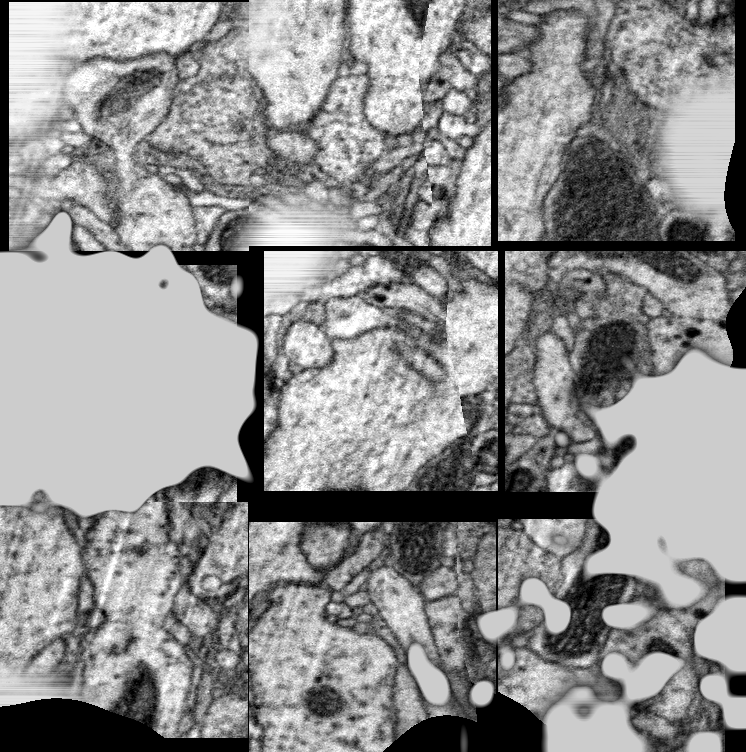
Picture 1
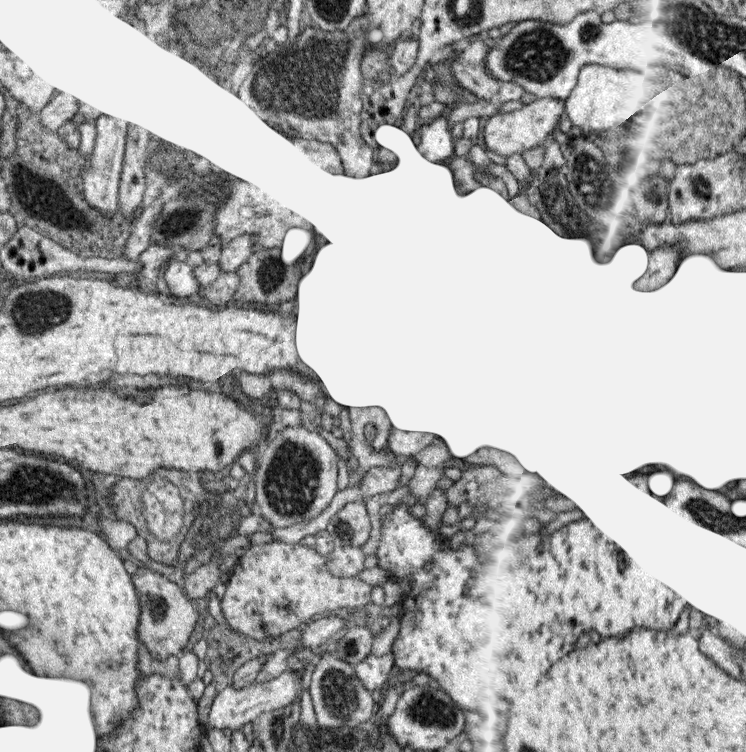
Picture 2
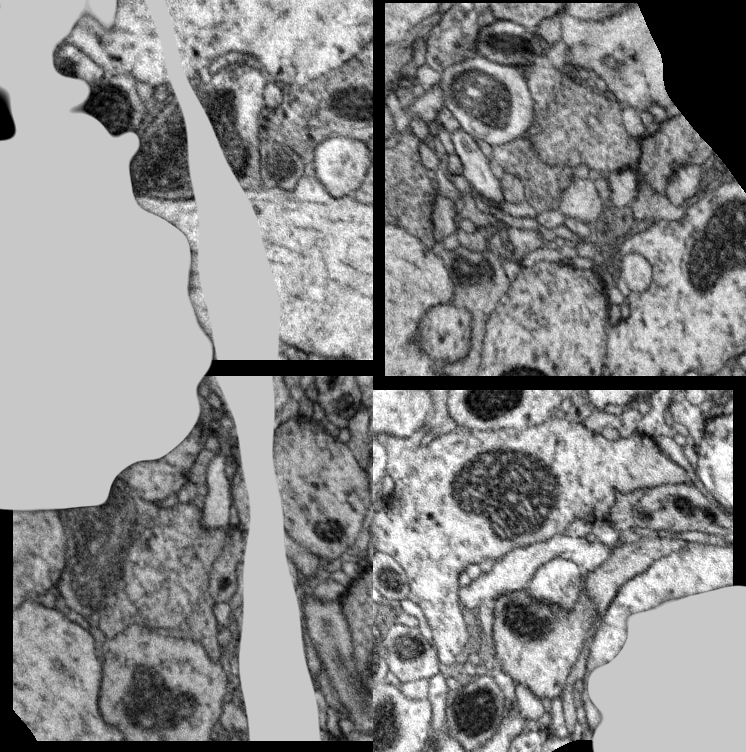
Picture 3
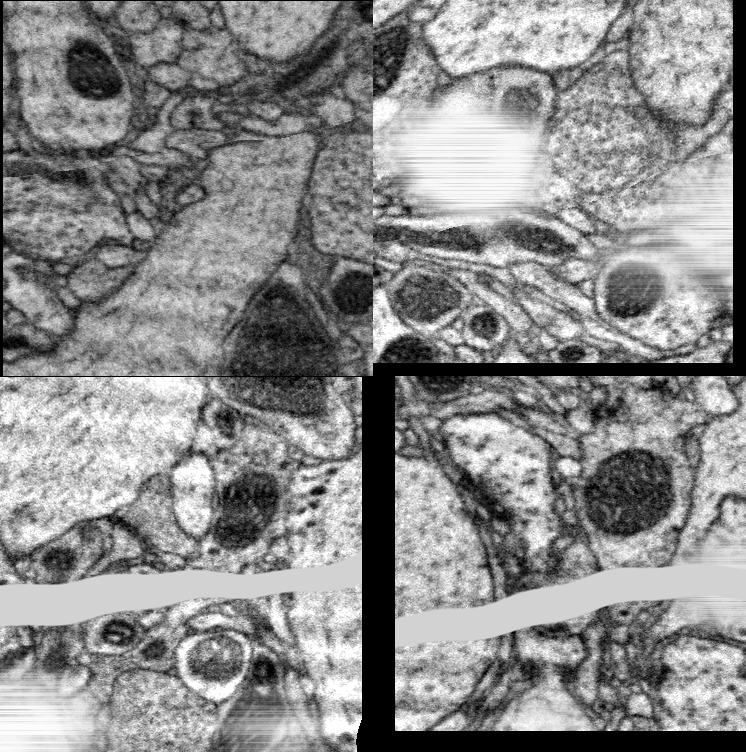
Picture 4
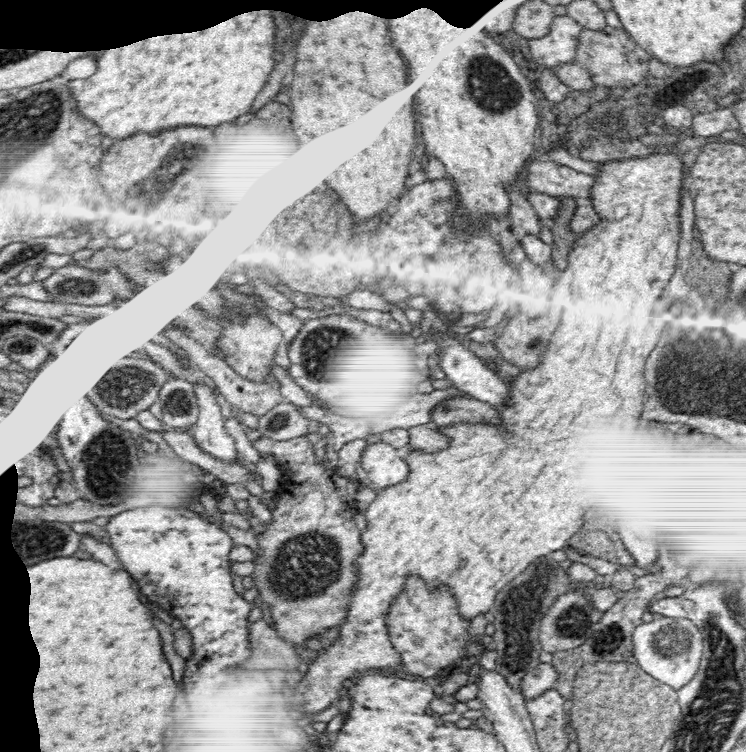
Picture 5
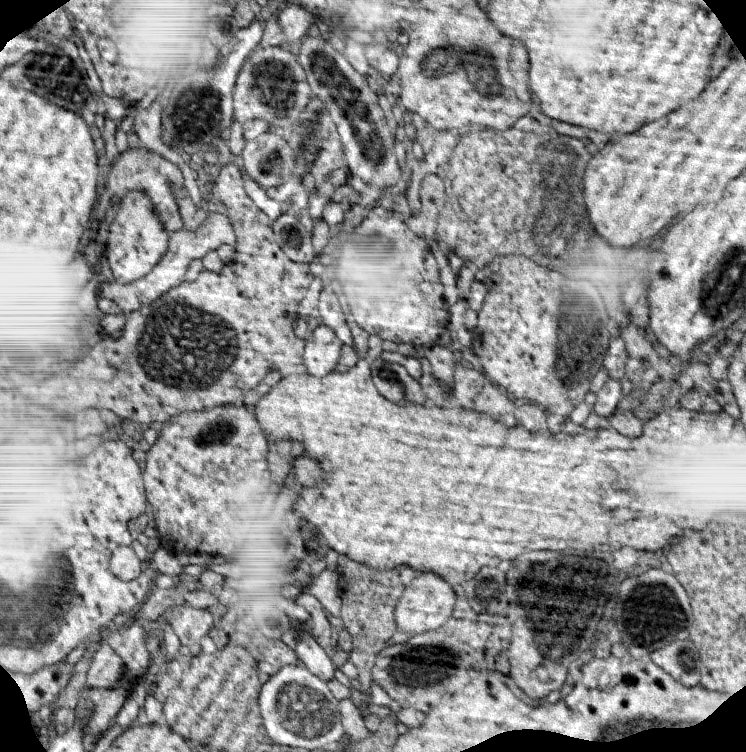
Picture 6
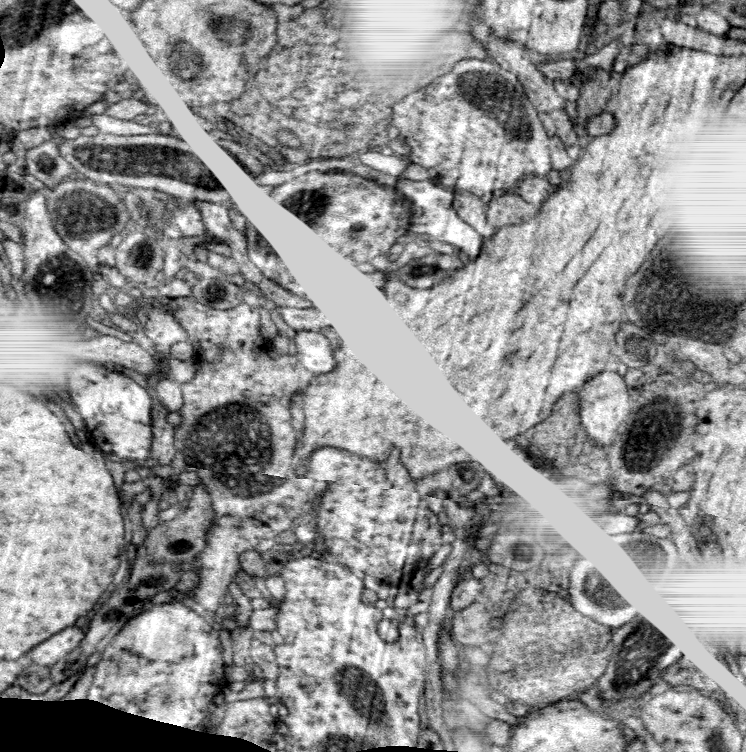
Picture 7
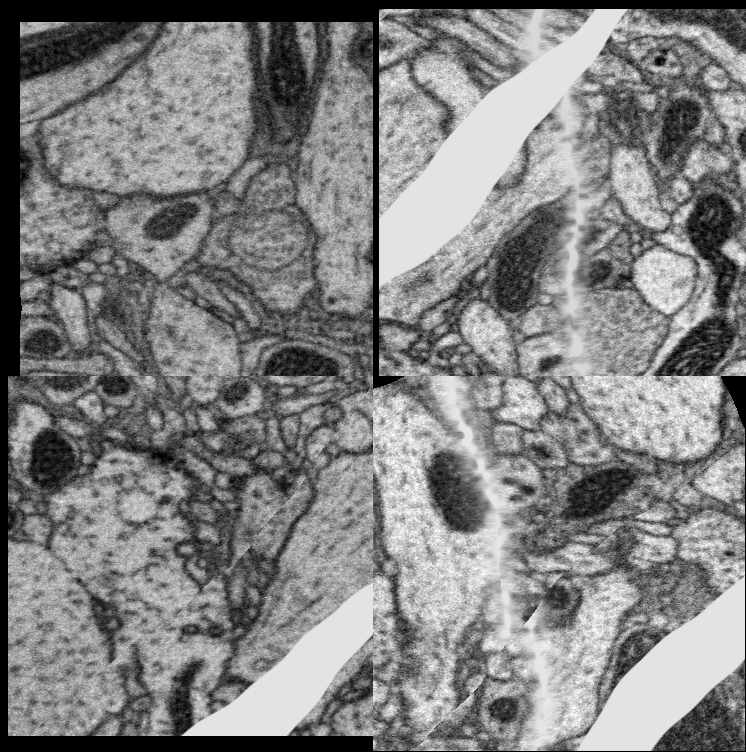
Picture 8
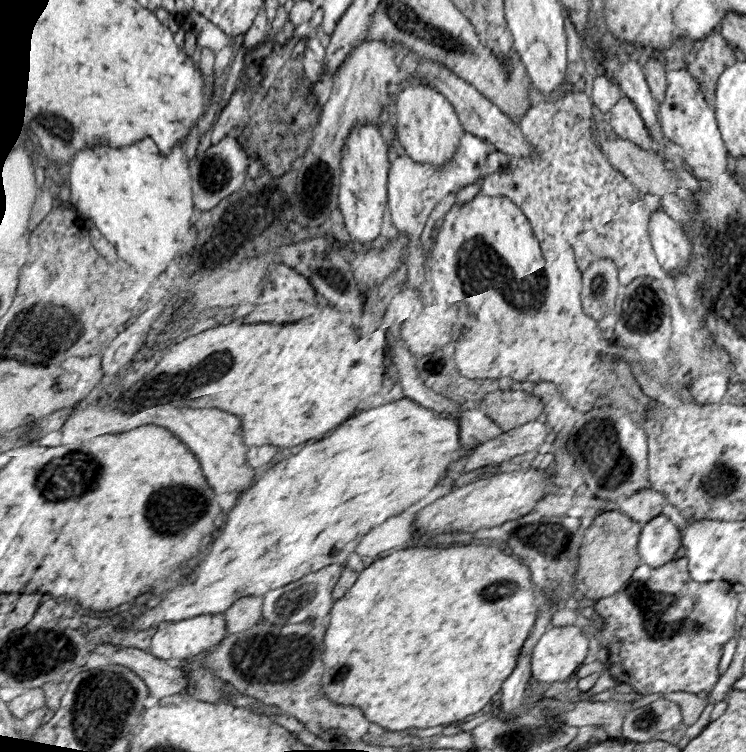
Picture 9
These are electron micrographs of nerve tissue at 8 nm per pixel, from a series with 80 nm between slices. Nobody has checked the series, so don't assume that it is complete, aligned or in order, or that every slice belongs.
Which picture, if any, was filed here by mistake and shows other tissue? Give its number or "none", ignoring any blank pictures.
9

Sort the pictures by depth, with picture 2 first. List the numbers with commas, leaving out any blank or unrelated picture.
2, 8, 1, 5, 4, 7, 6, 3

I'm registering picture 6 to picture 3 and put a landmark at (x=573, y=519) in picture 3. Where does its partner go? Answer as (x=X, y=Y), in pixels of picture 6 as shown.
(x=122, y=324)

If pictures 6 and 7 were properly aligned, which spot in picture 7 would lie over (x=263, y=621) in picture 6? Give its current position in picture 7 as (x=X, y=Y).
(x=517, y=562)

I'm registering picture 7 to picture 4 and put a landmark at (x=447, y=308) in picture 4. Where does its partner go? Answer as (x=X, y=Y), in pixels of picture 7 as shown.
(x=105, y=231)

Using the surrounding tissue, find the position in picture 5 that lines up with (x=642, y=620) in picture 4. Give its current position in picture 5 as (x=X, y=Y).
(x=316, y=658)

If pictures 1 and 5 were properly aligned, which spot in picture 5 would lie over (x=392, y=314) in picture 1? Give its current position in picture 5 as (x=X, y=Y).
(x=470, y=434)

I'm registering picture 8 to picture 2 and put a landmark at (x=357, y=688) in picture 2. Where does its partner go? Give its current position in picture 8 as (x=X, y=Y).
(x=75, y=392)

